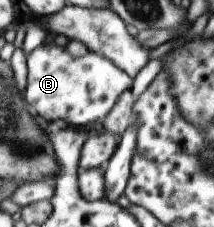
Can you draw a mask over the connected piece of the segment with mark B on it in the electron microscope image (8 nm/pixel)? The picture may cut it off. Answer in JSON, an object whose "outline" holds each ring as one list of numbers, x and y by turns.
{"outline":[[51,43,38,46,26,56,27,76,22,97,27,107,42,122,63,120,68,126,85,129,93,122,101,122,115,100,130,90,132,80,105,56,87,51,83,56,71,56,63,47]]}

